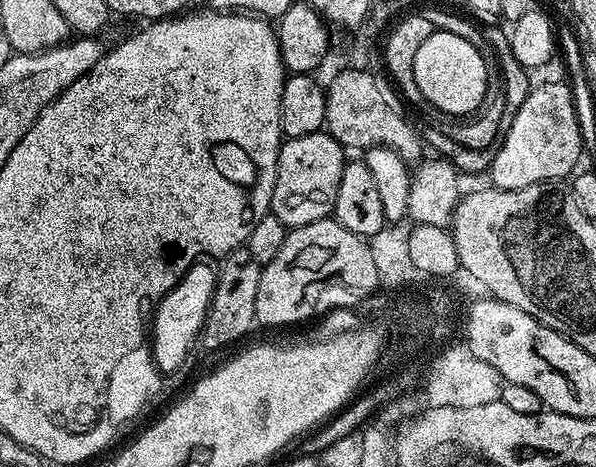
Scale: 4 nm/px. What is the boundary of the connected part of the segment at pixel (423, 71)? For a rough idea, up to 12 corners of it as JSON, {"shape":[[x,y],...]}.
{"shape":[[435,29],[414,57],[419,95],[469,116],[486,95],[484,60]]}

